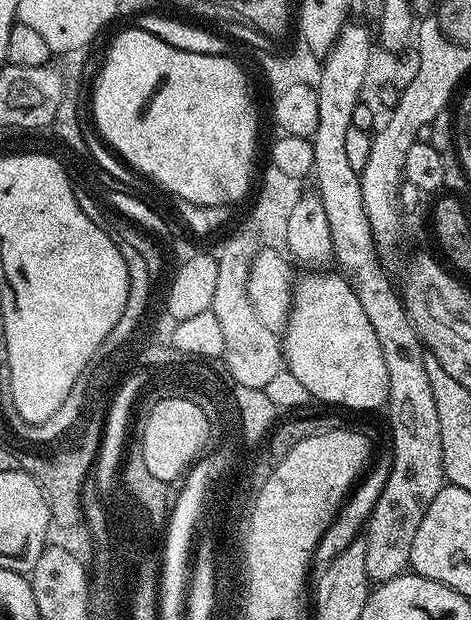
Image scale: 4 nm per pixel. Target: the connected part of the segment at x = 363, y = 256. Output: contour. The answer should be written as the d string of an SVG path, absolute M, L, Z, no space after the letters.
M354 20L346 21L344 28L339 32L339 36L335 40L335 44L329 50L329 53L324 55L323 61L320 63L319 71L321 75L315 79L317 87L317 95L319 96L319 124L315 124L315 132L311 139L313 147L315 148L315 164L313 165L312 177L317 178L316 191L319 193L321 203L327 212L327 224L331 224L331 242L333 244L333 254L335 257L336 265L339 267L340 273L349 282L349 287L355 292L355 296L359 296L359 304L363 304L363 312L367 312L367 320L371 320L371 328L375 328L375 336L379 336L379 349L383 351L383 364L387 364L387 380L389 381L389 400L387 403L387 411L389 410L389 430L393 433L393 443L391 449L393 451L393 467L391 468L391 476L387 476L387 484L383 484L383 492L379 496L379 500L375 504L375 508L371 512L369 521L367 523L367 533L364 535L363 541L365 544L365 551L367 552L367 576L374 583L380 584L396 578L398 574L402 573L409 566L409 557L411 556L411 543L415 541L415 532L419 532L419 523L423 521L423 516L427 516L427 508L431 508L431 500L435 500L435 496L439 496L439 492L447 485L445 480L445 469L443 468L443 444L441 443L441 433L439 432L439 412L435 412L435 396L431 396L431 380L427 380L427 368L425 367L425 355L427 353L421 337L417 335L416 328L413 327L413 322L409 318L409 313L405 310L405 303L402 297L393 288L392 282L388 276L385 275L385 270L381 267L382 255L379 253L377 241L373 238L371 232L371 224L367 218L367 208L363 206L363 188L361 187L361 175L355 168L351 168L351 163L347 161L346 137L347 132L355 124L353 113L357 110L357 101L361 98L361 89L365 86L365 77L369 74L369 61L373 58L373 46L375 50L375 38L369 30L361 22L353 22Z

